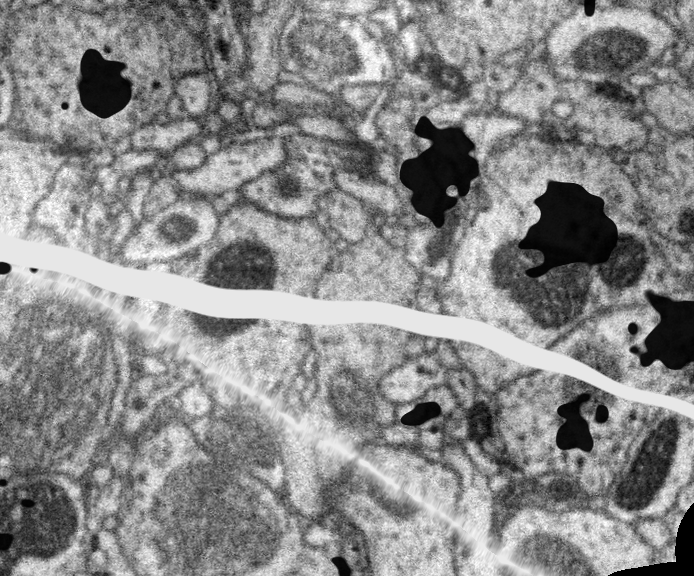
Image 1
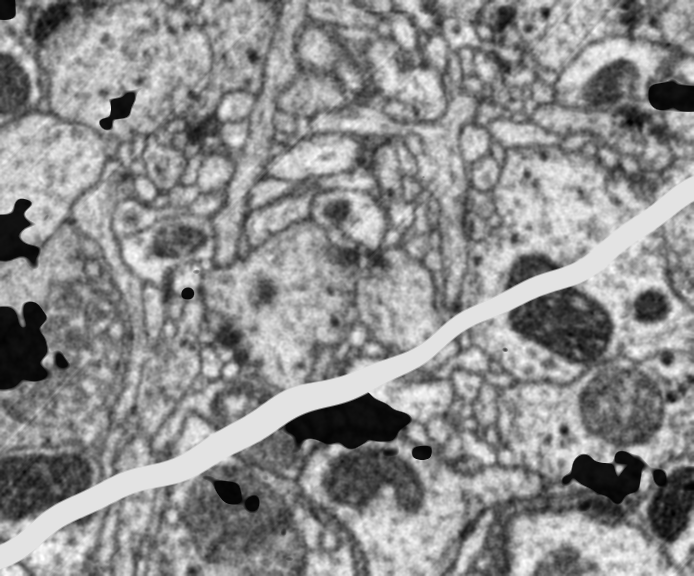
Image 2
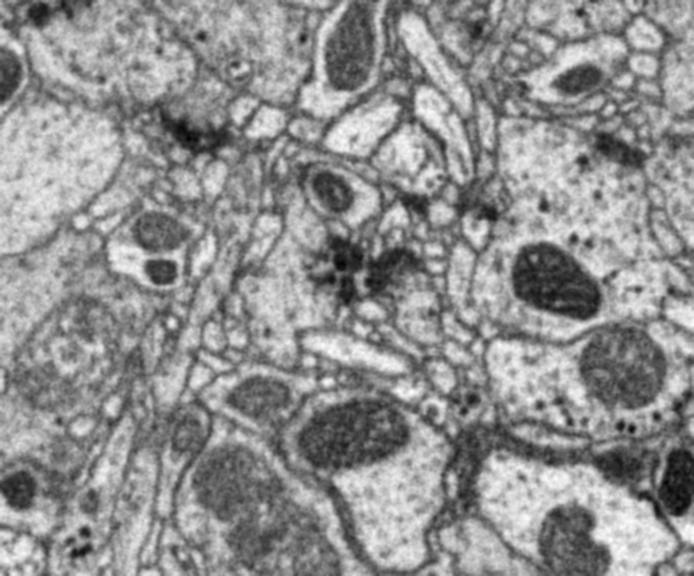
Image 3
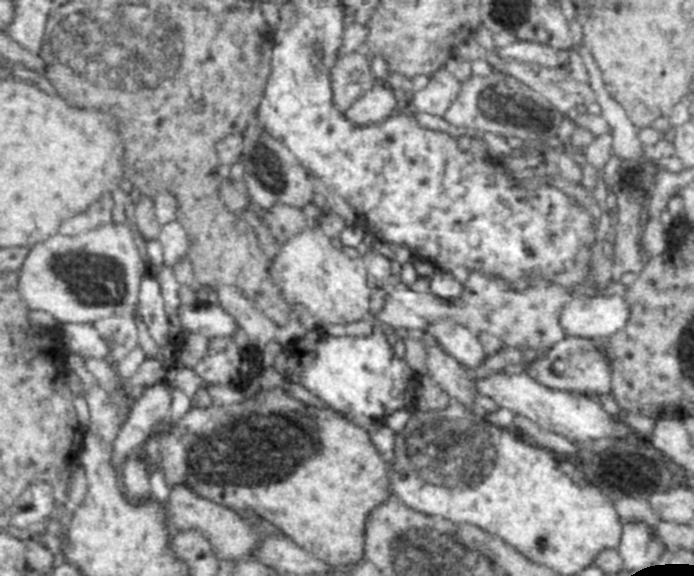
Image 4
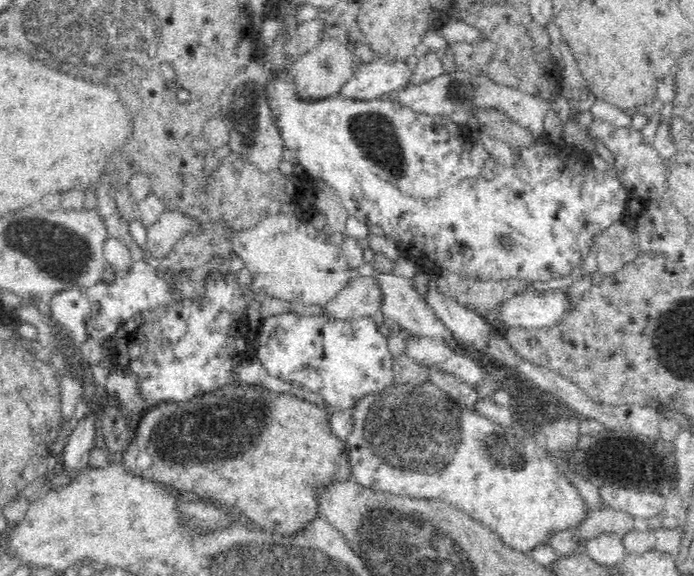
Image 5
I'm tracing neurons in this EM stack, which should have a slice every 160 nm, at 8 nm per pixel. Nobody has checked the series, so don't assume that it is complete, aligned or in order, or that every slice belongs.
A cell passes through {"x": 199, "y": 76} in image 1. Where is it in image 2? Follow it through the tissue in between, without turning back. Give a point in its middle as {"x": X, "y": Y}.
{"x": 236, "y": 106}

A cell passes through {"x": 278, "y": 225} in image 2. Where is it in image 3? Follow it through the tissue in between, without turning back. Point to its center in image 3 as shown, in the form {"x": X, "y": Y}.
{"x": 264, "y": 235}

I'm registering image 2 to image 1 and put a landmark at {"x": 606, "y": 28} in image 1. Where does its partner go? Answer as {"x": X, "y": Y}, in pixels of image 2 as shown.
{"x": 648, "y": 51}

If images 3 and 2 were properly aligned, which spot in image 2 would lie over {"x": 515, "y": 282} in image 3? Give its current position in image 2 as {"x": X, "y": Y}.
{"x": 514, "y": 316}

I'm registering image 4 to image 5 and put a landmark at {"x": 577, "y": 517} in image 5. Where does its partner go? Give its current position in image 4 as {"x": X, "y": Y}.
{"x": 604, "y": 529}

